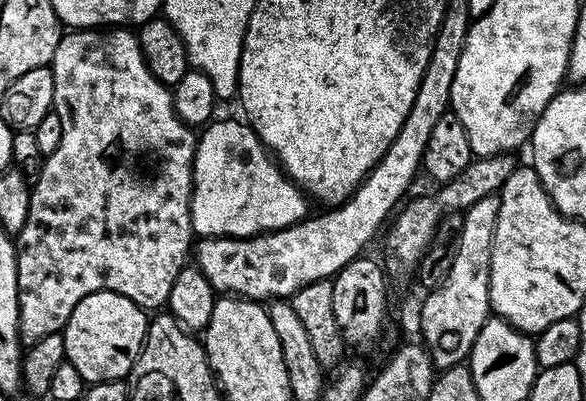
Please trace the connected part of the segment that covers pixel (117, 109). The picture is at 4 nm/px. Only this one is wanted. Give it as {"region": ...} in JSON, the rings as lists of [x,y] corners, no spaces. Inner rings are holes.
{"region":[[[106,26],[101,30],[96,28],[83,28],[81,30],[67,31],[60,38],[60,42],[56,46],[56,54],[49,62],[49,68],[52,70],[52,82],[54,83],[54,107],[52,109],[60,116],[60,126],[63,132],[60,134],[60,144],[56,150],[51,152],[50,156],[45,157],[42,161],[42,172],[33,181],[30,189],[30,205],[28,206],[28,222],[24,222],[24,230],[20,230],[16,237],[16,255],[18,258],[18,339],[23,345],[29,346],[40,342],[40,338],[48,338],[48,334],[56,334],[66,327],[68,318],[72,314],[72,310],[76,310],[76,306],[85,296],[93,292],[115,292],[124,298],[128,298],[132,302],[136,302],[139,308],[143,310],[151,310],[150,308],[158,308],[167,303],[169,291],[172,290],[172,284],[176,280],[176,276],[180,274],[182,268],[187,267],[188,260],[186,255],[192,252],[192,229],[190,227],[190,199],[194,193],[194,145],[196,143],[196,132],[193,127],[182,121],[176,114],[174,109],[174,93],[167,85],[159,82],[152,74],[152,70],[148,70],[144,54],[140,50],[140,42],[137,35],[129,27],[126,26]]]}

